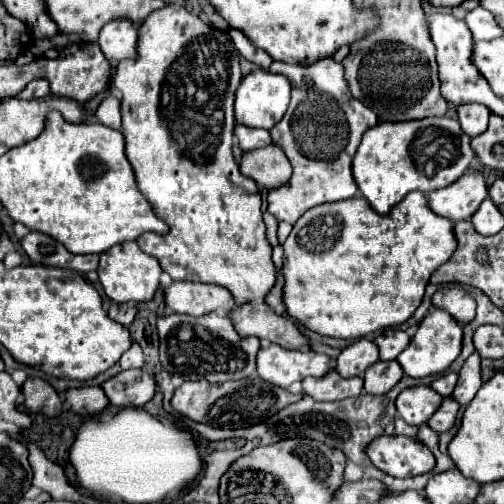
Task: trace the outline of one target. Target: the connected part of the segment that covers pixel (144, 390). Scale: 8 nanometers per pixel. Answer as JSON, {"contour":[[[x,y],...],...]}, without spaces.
{"contour":[[[123,370],[101,384],[105,396],[113,406],[143,406],[155,394],[155,380],[143,370]]]}

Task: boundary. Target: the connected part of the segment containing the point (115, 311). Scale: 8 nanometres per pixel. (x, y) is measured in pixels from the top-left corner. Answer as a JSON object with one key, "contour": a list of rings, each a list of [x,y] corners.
{"contour":[[[111,304],[109,318],[119,322],[121,326],[129,326],[137,314],[137,308],[133,304]]]}

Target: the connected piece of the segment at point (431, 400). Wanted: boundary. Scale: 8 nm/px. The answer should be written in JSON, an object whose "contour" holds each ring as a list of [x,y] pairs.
{"contour":[[[411,386],[411,388],[405,388],[397,396],[395,406],[397,406],[399,416],[407,424],[421,426],[431,418],[431,414],[441,406],[441,402],[443,402],[443,396],[437,394],[433,388],[429,388],[429,386]]]}

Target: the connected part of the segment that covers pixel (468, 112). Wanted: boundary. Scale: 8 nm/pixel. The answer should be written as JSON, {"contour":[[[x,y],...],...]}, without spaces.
{"contour":[[[461,104],[459,106],[459,122],[463,132],[469,138],[475,138],[487,130],[487,120],[491,112],[483,104]]]}

